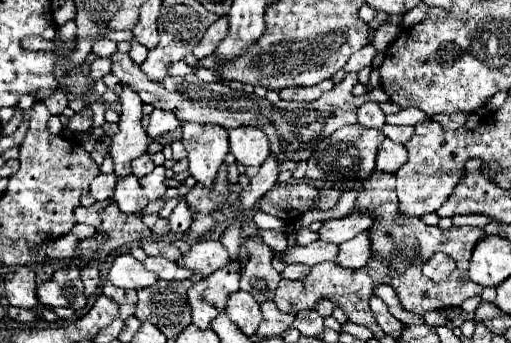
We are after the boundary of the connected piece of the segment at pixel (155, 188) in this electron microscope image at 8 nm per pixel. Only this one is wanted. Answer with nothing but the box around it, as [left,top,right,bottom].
[140,166,168,202]

